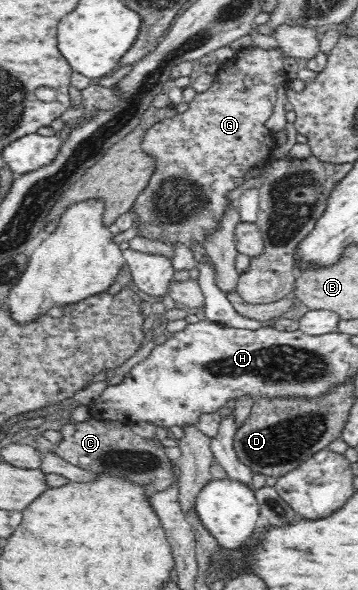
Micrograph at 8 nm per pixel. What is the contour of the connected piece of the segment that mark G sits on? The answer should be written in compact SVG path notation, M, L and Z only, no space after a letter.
M253 46L237 52L232 59L221 63L221 68L217 72L219 75L215 77L211 88L207 89L204 93L197 94L193 101L188 103L188 109L186 111L182 114L177 113L167 117L167 119L163 119L163 121L159 121L159 123L155 123L149 127L144 135L142 146L143 152L147 153L147 156L155 158L155 169L149 178L147 187L137 196L132 207L137 214L137 234L139 236L145 237L145 239L155 239L155 241L171 244L181 243L181 245L186 245L191 250L195 243L205 243L207 235L213 233L215 229L219 229L219 223L221 223L221 219L223 219L227 207L232 203L231 199L227 198L227 193L233 191L233 189L239 189L239 186L245 183L247 171L257 165L261 165L261 163L268 162L272 156L272 152L277 149L272 136L273 132L265 126L265 123L267 123L267 119L269 119L273 113L273 107L275 107L275 102L277 102L277 92L289 82L288 74L285 70L285 63L283 63L284 58L285 55L280 48L260 49L257 46Z

